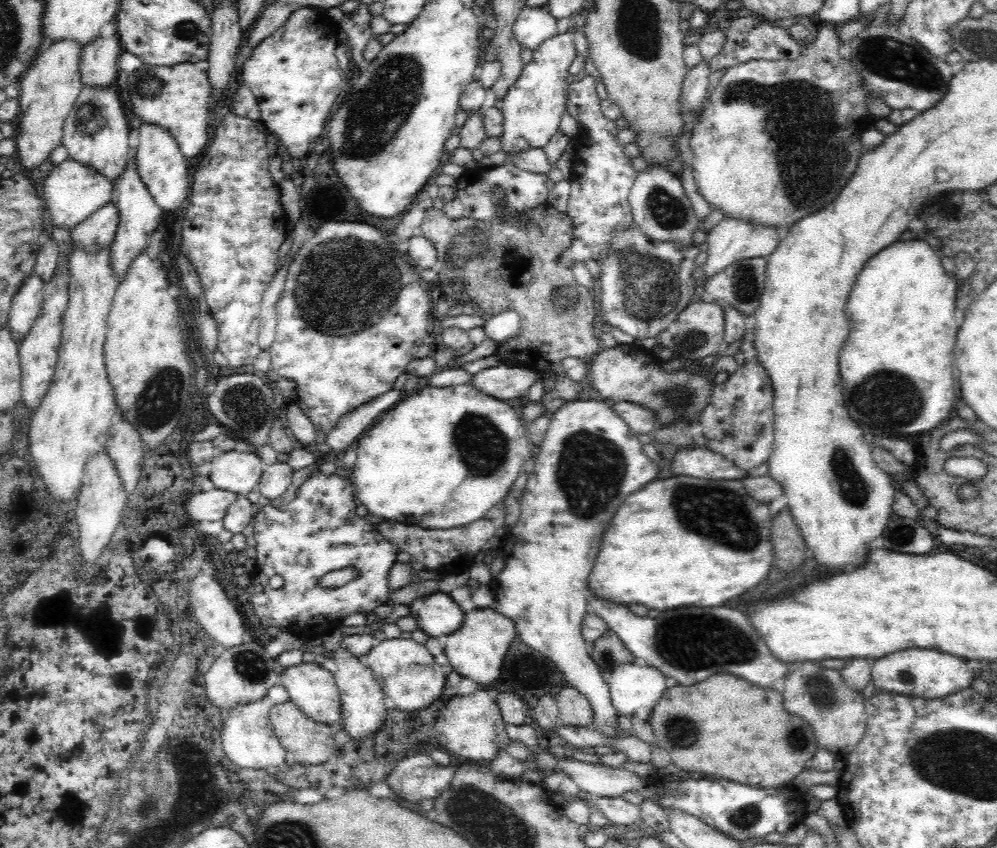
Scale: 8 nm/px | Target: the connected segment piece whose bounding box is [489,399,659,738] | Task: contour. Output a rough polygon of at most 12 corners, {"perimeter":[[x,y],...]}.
{"perimeter":[[612,403],[548,424],[490,607],[613,738],[582,634],[616,508],[658,465]]}

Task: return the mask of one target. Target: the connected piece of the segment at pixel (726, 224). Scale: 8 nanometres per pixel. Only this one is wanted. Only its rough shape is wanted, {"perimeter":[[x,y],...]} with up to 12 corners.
{"perimeter":[[724,217],[707,234],[702,276],[768,258],[776,227]]}

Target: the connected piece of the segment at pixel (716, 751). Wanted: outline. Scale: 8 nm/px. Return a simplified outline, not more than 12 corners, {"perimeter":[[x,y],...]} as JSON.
{"perimeter":[[777,686],[667,688],[648,721],[682,771],[767,789],[819,749]]}

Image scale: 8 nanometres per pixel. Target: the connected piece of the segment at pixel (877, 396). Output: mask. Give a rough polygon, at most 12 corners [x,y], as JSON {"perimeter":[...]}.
{"perimeter":[[925,241],[856,276],[840,349],[865,438],[956,400],[957,284]]}

